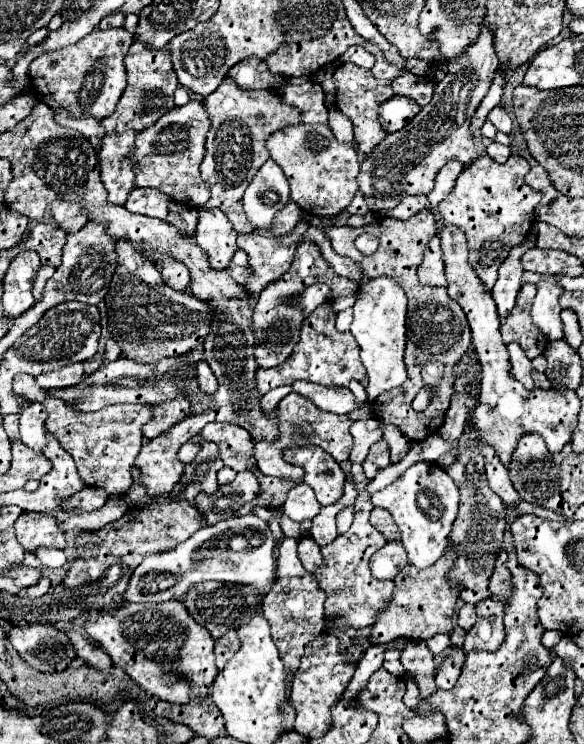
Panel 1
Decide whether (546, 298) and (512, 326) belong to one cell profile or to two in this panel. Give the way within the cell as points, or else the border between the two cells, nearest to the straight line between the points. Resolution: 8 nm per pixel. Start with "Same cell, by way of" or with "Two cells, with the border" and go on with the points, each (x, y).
Two cells, with the border (536, 285), (537, 294), (533, 301), (531, 317), (533, 323), (536, 324), (540, 332), (549, 341)

